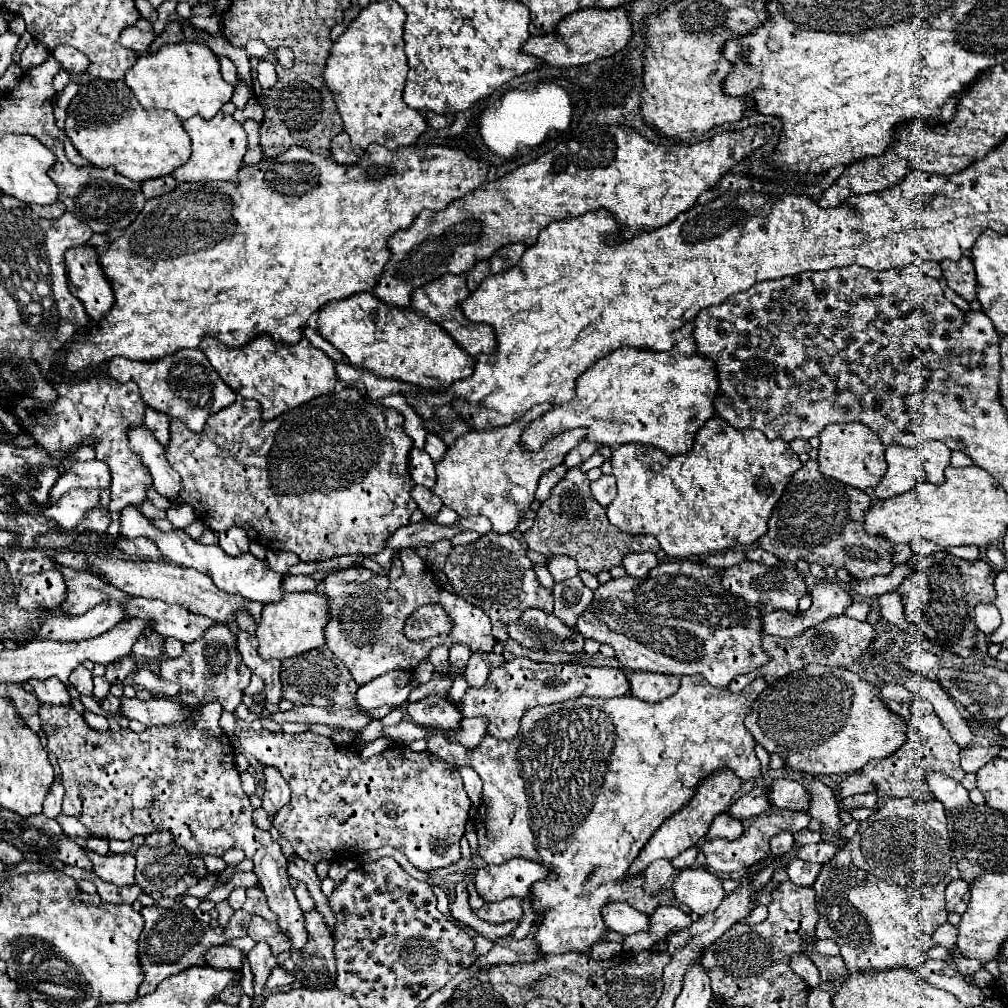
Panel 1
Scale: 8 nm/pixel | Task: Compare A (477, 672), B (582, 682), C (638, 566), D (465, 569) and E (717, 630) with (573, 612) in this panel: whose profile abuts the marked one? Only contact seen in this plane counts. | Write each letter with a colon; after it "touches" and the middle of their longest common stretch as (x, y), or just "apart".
A: apart
B: apart
C: apart
D: touches (553, 601)
E: touches (584, 611)

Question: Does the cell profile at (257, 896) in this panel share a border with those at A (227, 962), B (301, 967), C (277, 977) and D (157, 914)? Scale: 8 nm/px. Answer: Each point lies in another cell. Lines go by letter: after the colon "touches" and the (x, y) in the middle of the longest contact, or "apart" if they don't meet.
A: apart
B: apart
C: apart
D: touches (247, 911)

